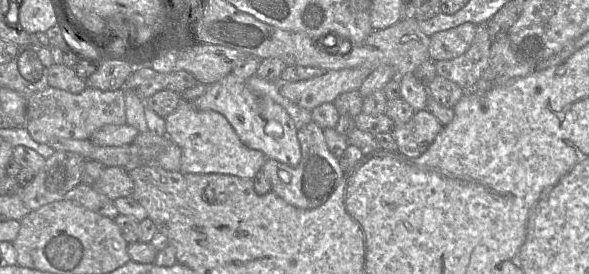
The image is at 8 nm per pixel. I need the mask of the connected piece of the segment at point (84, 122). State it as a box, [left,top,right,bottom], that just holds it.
[25,87,126,144]

